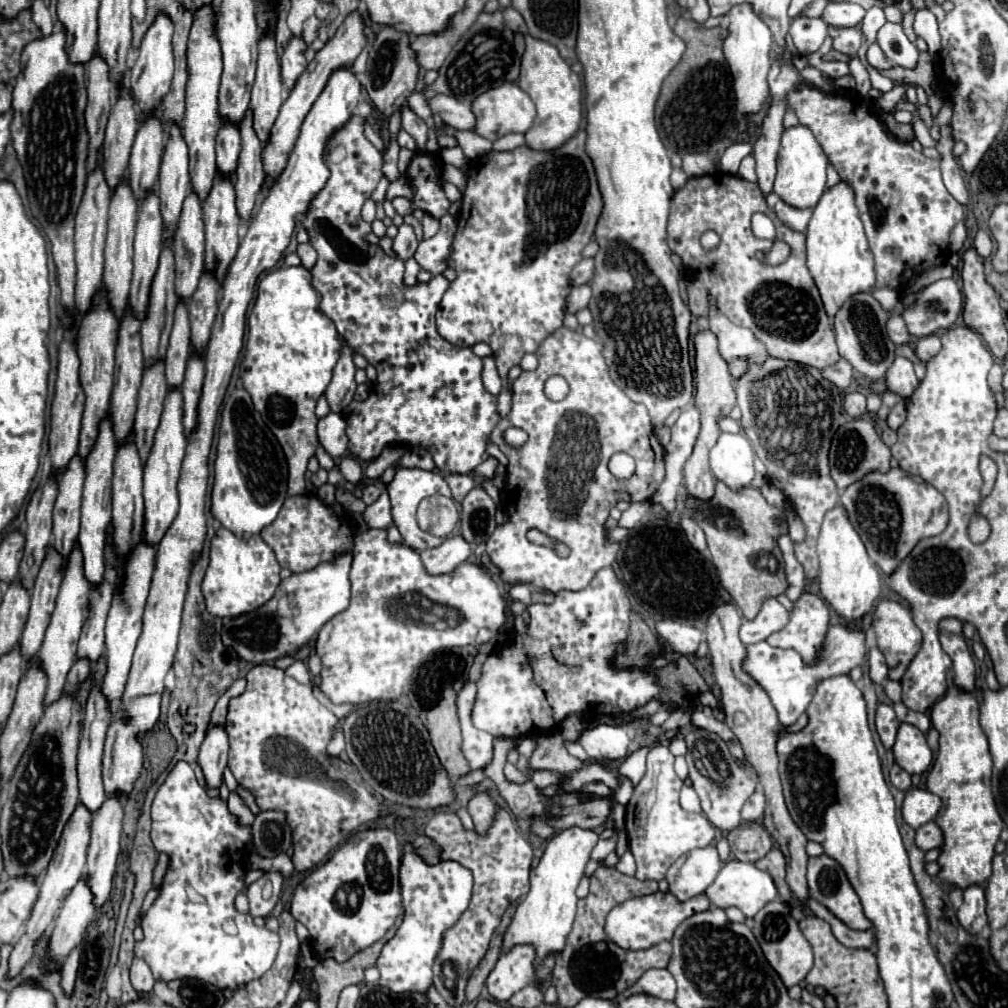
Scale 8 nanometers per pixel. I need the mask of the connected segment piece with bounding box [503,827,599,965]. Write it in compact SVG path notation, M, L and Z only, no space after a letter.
M569 827L553 835L543 851L543 857L539 859L539 865L531 871L531 891L517 905L517 913L505 933L503 951L509 951L513 945L531 943L537 949L537 965L541 965L547 953L563 951L575 919L575 889L585 873L585 865L591 859L591 851L597 841L599 835L595 831L585 831L581 827Z

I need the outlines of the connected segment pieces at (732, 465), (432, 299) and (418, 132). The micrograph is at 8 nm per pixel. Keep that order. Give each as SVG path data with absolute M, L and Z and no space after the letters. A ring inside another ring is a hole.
M721 433L715 447L709 451L713 475L731 489L751 485L755 451L743 433Z
M353 115L345 127L335 131L327 141L327 167L331 171L323 191L311 199L311 207L303 217L303 227L309 233L309 243L315 247L319 259L311 269L313 287L321 293L321 311L333 319L339 335L347 345L363 355L377 369L377 385L365 401L353 401L345 409L349 453L361 461L371 461L381 455L387 445L419 445L433 455L433 461L443 473L471 473L481 461L489 435L499 423L497 397L487 393L481 383L483 359L469 347L457 347L445 341L435 327L435 311L449 281L435 275L429 283L405 285L401 279L403 261L383 253L379 245L365 241L371 225L361 219L361 207L375 191L383 171L383 157L375 145L365 137L365 117ZM333 149L343 149L343 159L331 159Z
M409 107L403 109L403 121L401 121L401 127L415 139L417 147L415 151L427 151L425 145L427 145L427 133L429 133L429 127L425 125L425 121L421 117L417 117Z

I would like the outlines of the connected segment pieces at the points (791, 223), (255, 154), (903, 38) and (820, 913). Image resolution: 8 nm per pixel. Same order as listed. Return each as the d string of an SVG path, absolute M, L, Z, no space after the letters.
M777 197L777 217L779 217L787 227L791 227L793 231L805 233L807 223L809 223L809 211L811 211L811 209L793 209L793 207L789 207L787 203L783 203L783 201Z
M251 109L243 117L241 125L241 153L239 153L239 167L235 169L235 191L237 191L237 211L241 217L249 217L257 199L257 193L265 181L259 137L251 127Z
M887 21L877 31L877 39L875 41L877 41L881 51L887 55L887 59L893 65L907 67L907 69L913 69L917 65L919 49L915 47L913 41L909 41L909 37L905 35L901 23L889 23Z
M813 898L807 899L807 909L817 915L819 919L827 921L833 929L833 935L837 937L839 943L843 943L845 947L851 947L851 949L871 949L875 945L875 931L869 929L869 931L855 931L855 929L849 929L845 923L841 923L833 913L829 913L823 905L819 905Z

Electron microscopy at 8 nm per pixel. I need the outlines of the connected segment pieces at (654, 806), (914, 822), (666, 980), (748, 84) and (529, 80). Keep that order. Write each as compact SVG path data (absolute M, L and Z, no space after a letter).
M667 745L651 747L647 755L647 771L635 785L635 791L627 803L625 829L629 837L629 851L633 853L637 863L635 877L639 881L661 881L675 859L691 849L711 845L717 833L703 813L687 813L681 809L679 791L683 787L683 781L673 771L673 763L675 757L667 749Z
M913 787L907 791L903 801L903 819L909 827L917 829L927 821L935 819L939 809L941 809L941 799L935 793Z
M651 969L633 987L625 991L625 997L633 993L647 993L659 999L673 1001L675 999L675 979L667 969Z
M741 3L741 5L731 7L727 17L729 17L729 35L723 41L723 53L725 53L725 59L727 59L729 69L733 73L737 111L743 115L753 115L769 99L767 73L771 67L769 49L773 43L773 35L769 31L769 27L763 23L763 19L759 19L759 15L755 15L755 11L749 3Z
M525 37L527 49L521 63L519 87L533 99L537 107L537 117L531 131L525 133L527 147L535 151L553 151L571 139L581 125L581 79L571 71L571 67L561 59L555 45Z

